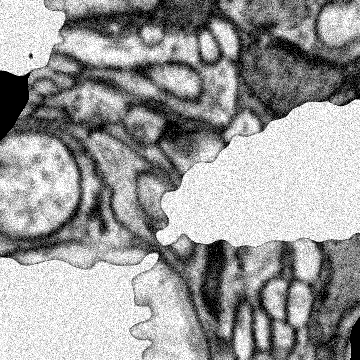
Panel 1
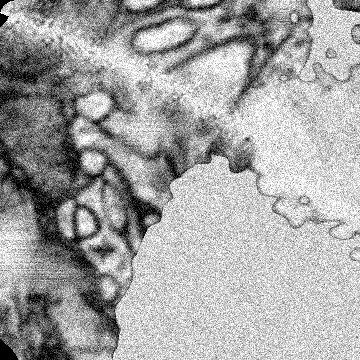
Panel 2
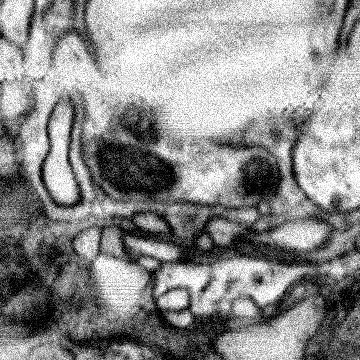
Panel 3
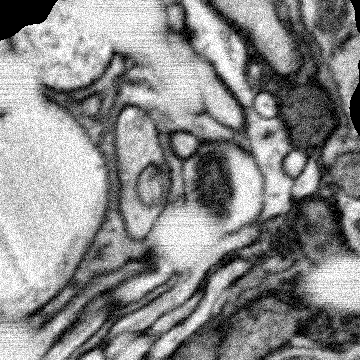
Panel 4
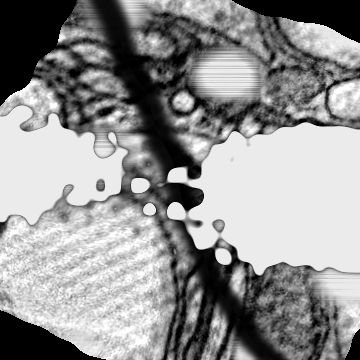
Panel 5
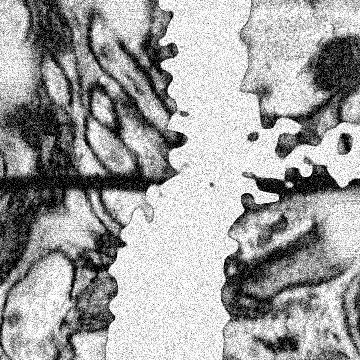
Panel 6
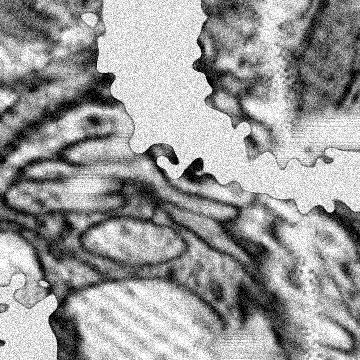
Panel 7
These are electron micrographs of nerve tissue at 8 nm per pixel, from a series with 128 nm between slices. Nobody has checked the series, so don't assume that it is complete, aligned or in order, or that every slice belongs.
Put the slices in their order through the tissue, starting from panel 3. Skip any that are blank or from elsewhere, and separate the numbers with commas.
3, 2, 1, 4, 5, 7, 6

